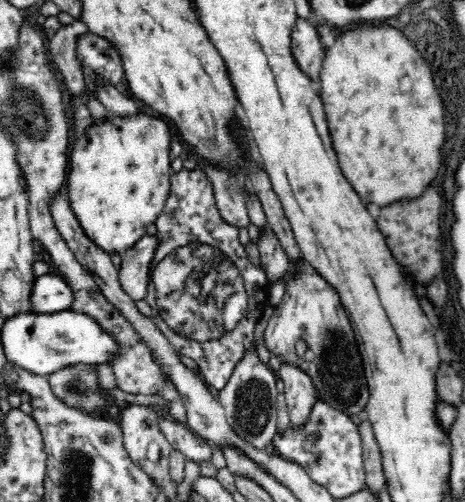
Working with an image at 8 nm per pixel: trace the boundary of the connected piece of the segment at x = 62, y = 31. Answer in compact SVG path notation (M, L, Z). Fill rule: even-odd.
M75 19L69 25L62 25L55 35L48 40L47 47L50 62L55 71L61 75L63 90L72 95L83 95L85 93L85 80L77 58L77 39L80 35L87 33L87 26L79 19Z

